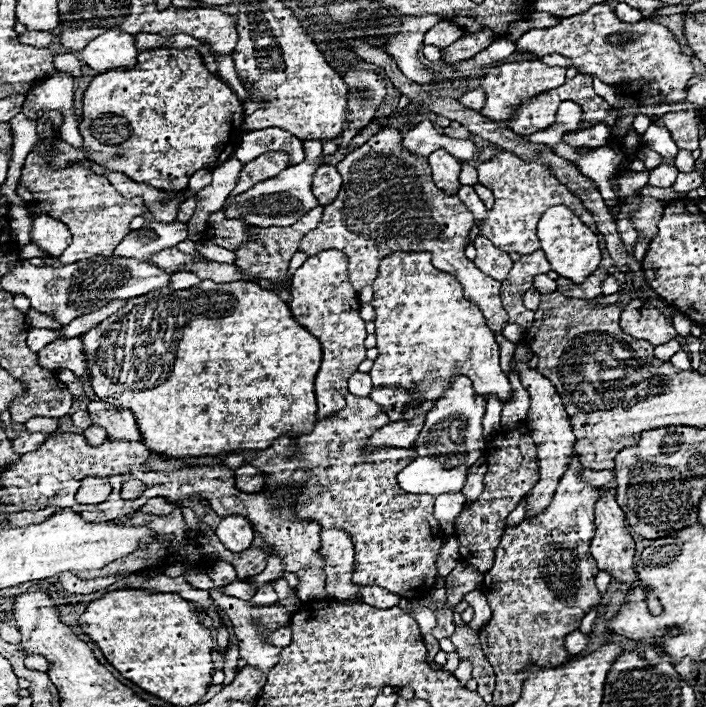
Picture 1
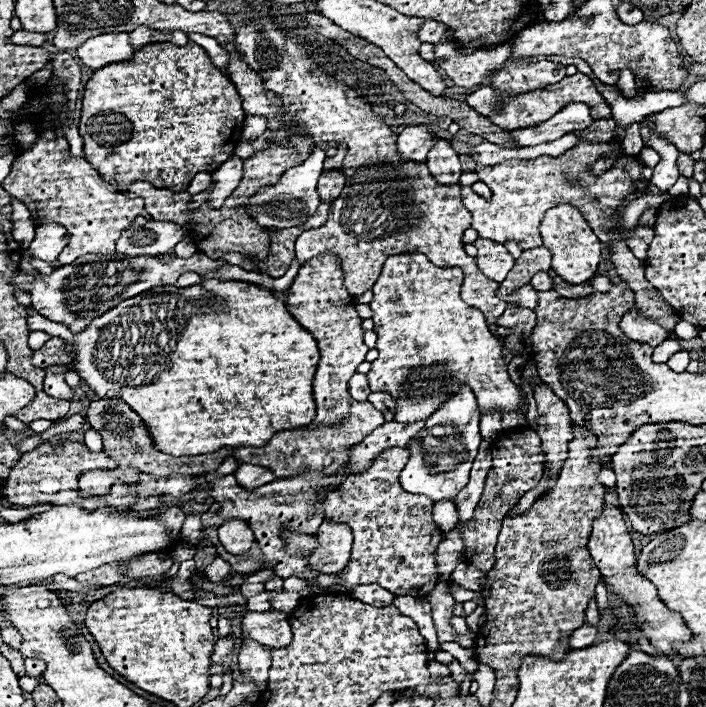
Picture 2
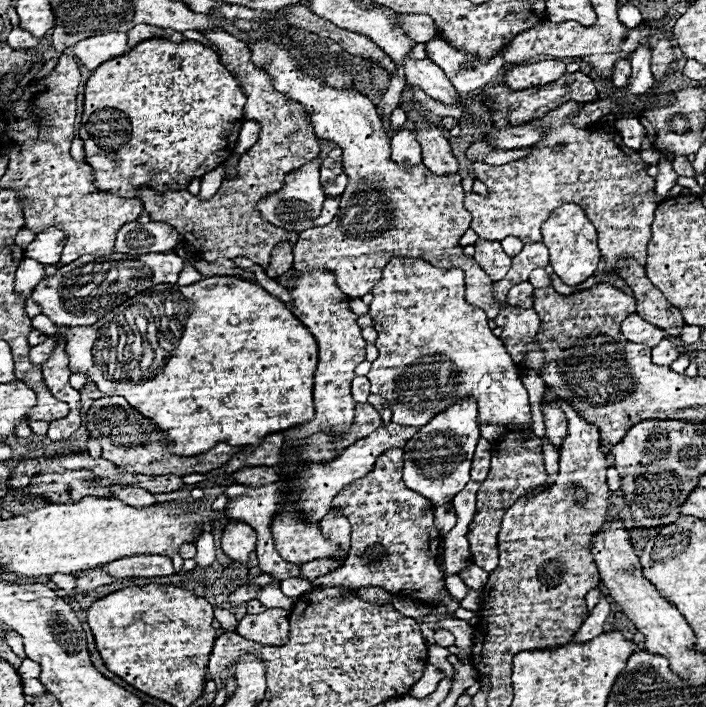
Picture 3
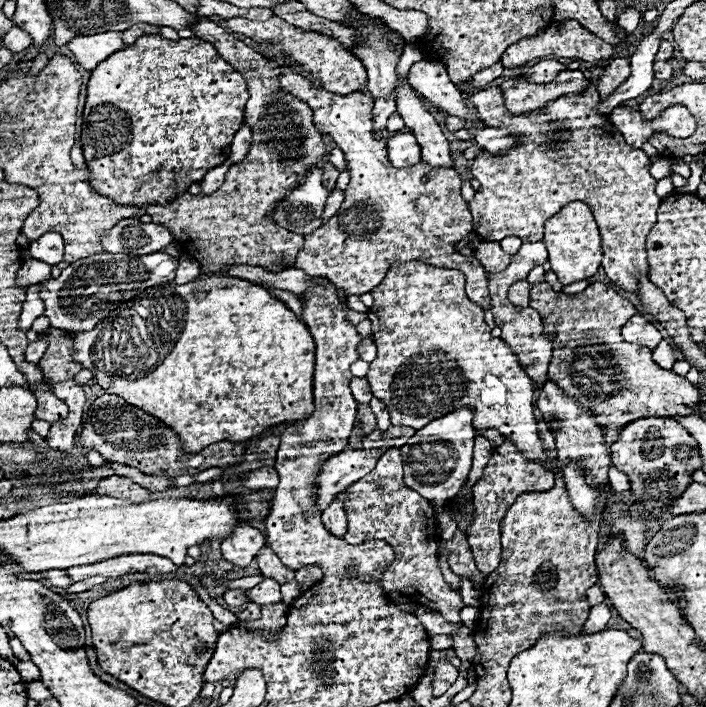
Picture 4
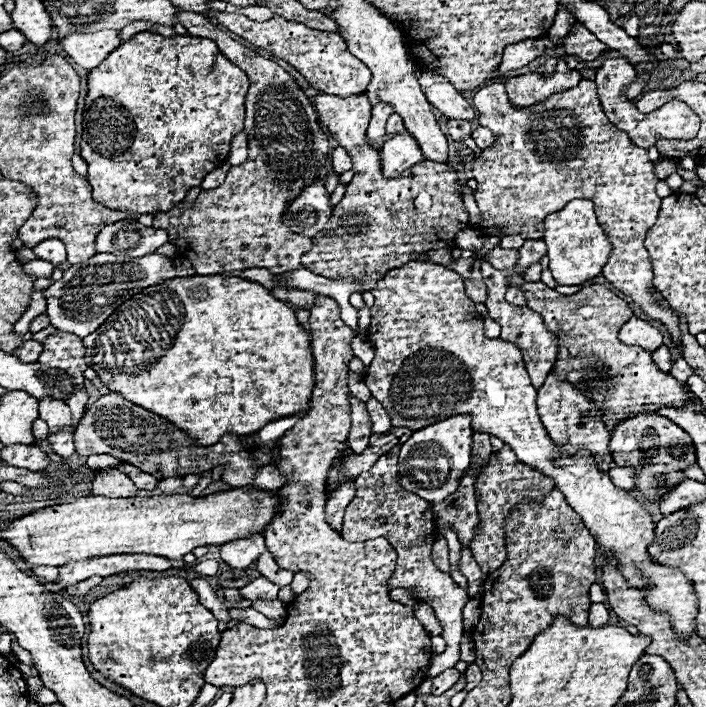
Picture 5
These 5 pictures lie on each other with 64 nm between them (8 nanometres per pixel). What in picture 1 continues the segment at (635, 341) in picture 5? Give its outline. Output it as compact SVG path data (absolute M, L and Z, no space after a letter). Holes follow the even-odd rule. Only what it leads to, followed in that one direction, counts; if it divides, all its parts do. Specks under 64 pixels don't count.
M630 300L624 306L620 326L632 338L648 340L654 346L658 346L658 344L668 342L678 336L672 322L670 320L666 322L664 318L666 316L658 308L646 306L642 300Z

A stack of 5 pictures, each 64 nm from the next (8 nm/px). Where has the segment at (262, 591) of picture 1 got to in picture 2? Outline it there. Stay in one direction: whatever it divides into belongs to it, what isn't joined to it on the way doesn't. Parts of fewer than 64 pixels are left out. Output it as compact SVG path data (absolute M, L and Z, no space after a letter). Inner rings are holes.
M264 590L262 596L258 596L258 598L252 596L252 598L248 598L246 606L248 606L250 612L266 612L266 610L270 610L270 598L272 598L272 592Z

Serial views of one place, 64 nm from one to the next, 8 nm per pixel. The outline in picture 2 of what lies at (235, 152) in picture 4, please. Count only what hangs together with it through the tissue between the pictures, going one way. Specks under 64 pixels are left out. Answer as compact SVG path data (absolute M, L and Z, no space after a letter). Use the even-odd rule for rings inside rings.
M246 116L242 136L244 138L254 138L254 136L260 136L266 128L268 128L268 122L266 122L264 116Z

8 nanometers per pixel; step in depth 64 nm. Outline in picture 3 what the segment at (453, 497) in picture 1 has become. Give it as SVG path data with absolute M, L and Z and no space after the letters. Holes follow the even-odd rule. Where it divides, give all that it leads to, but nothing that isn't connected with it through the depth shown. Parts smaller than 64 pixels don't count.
M442 504L442 506L436 506L434 510L434 524L441 534L446 534L454 526L456 526L456 514L454 514L454 508L452 504Z

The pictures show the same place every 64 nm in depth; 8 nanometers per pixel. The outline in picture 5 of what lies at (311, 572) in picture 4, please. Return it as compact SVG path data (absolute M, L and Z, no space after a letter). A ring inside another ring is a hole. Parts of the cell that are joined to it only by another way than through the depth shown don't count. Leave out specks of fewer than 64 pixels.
M296 572L294 574L294 580L292 580L292 592L294 592L294 596L292 596L292 600L300 594L300 592L304 592L306 588L308 588L308 584L310 584L310 580L308 580L310 576L306 574L306 572Z

